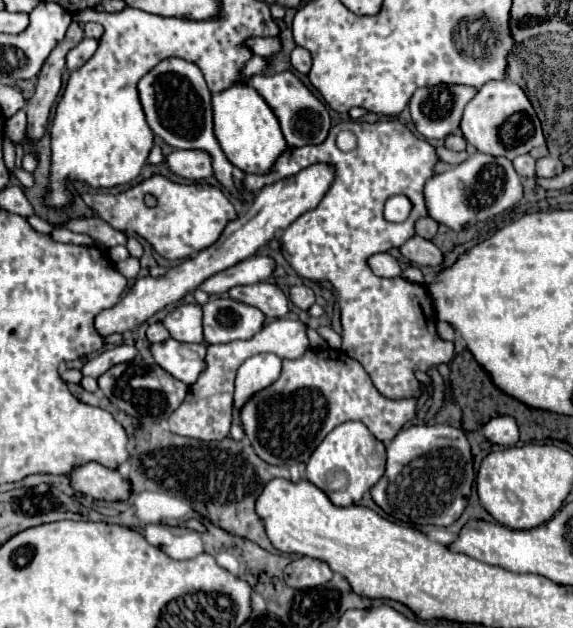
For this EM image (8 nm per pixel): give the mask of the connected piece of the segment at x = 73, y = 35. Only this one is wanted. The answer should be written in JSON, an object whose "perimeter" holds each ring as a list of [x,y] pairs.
{"perimeter":[[[72,22],[68,26],[68,32],[64,40],[52,50],[48,60],[44,62],[40,74],[38,74],[38,84],[34,96],[28,100],[26,114],[28,114],[28,140],[36,144],[48,128],[50,122],[50,108],[60,92],[62,86],[62,70],[66,66],[66,54],[84,38],[84,30]]]}

